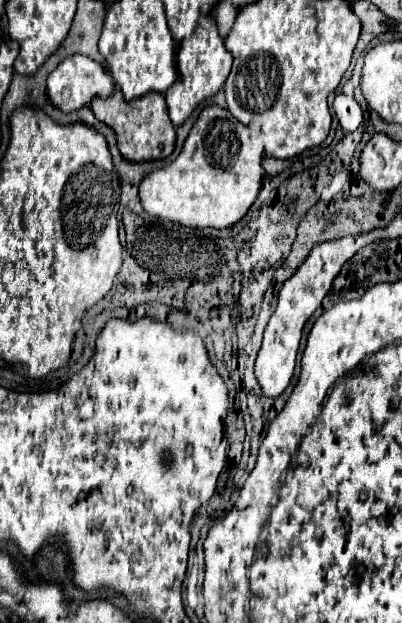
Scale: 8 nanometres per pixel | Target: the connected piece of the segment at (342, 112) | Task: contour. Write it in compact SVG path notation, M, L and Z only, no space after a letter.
M339 94L333 100L333 112L345 132L355 132L363 120L363 110L351 94Z

